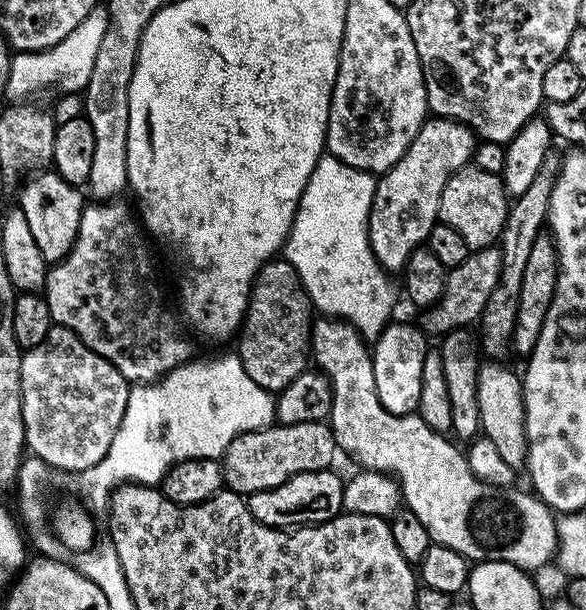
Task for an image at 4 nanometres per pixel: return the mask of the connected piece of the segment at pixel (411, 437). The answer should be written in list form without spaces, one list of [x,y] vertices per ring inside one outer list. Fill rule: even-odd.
[[[319,317],[310,327],[310,353],[313,365],[321,370],[332,384],[332,408],[330,409],[328,425],[330,431],[334,433],[335,447],[341,453],[343,450],[352,461],[359,462],[357,465],[361,469],[376,470],[379,474],[385,474],[393,478],[398,483],[400,498],[406,501],[403,502],[405,509],[414,513],[416,520],[420,520],[420,524],[424,524],[424,528],[428,528],[428,536],[431,543],[443,546],[444,548],[452,548],[452,552],[460,552],[460,556],[464,556],[471,563],[507,562],[508,564],[516,564],[516,568],[527,572],[535,572],[534,570],[540,569],[541,566],[546,566],[549,562],[551,565],[555,561],[558,553],[558,524],[550,507],[541,498],[535,496],[529,489],[526,489],[527,491],[518,490],[519,487],[517,485],[493,486],[484,480],[480,480],[472,472],[465,453],[461,449],[458,451],[453,446],[455,443],[446,434],[437,434],[432,428],[428,428],[428,424],[424,424],[424,420],[417,412],[413,414],[393,414],[392,412],[388,412],[388,408],[384,408],[384,404],[380,404],[380,396],[376,396],[376,376],[374,375],[374,359],[371,347],[368,345],[367,339],[358,333],[358,329],[353,324],[344,322],[340,318]]]

